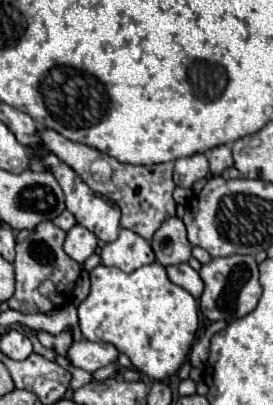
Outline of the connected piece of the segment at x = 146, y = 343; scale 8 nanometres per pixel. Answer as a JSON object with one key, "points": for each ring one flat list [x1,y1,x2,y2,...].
{"points":[[160,263,144,265,144,267,136,269,134,273,124,273,118,267,98,265,90,273,90,281,92,281,90,295,78,307,82,335,88,341,112,343,120,353,128,355,128,359,132,361,132,365,138,371,148,373,148,377,152,377,156,381,164,381,170,375,174,375,180,369,180,365,186,361,190,347,194,343,194,337,196,337,196,329,198,329,198,303,196,303,196,299,186,289,174,285,168,279,166,267,162,267]]}

